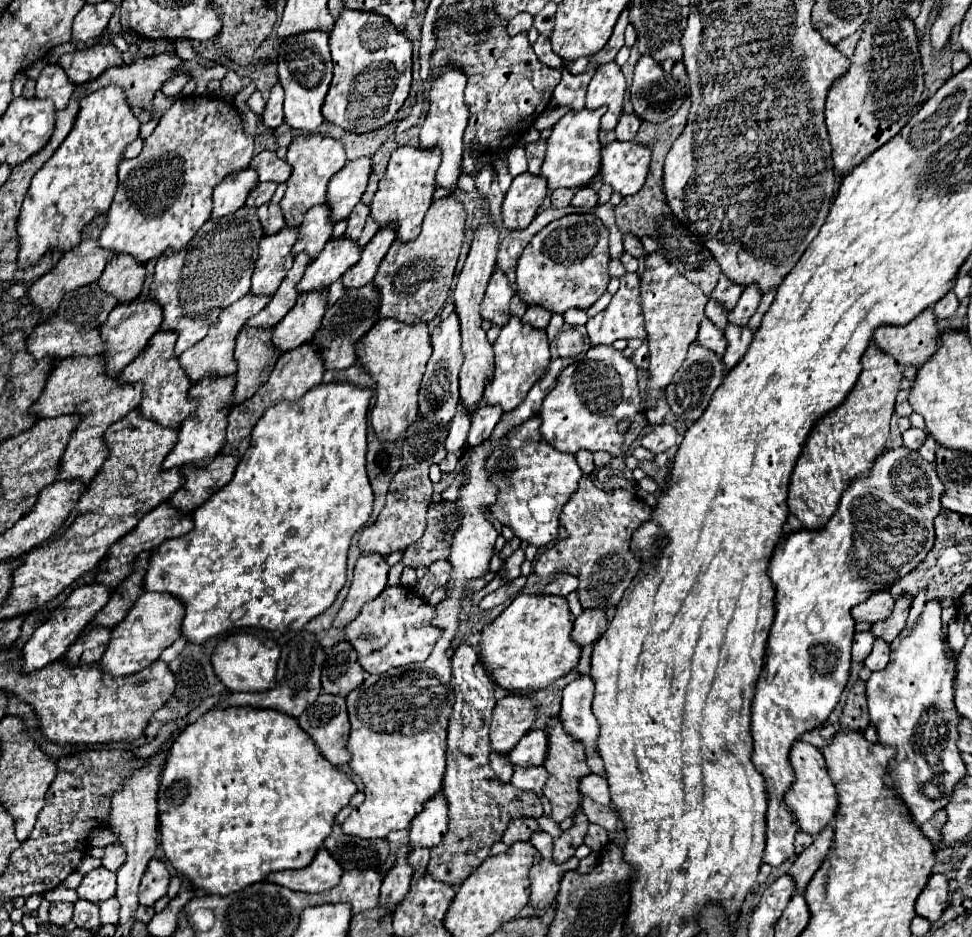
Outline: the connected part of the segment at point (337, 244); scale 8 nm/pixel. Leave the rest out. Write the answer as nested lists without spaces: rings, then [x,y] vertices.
[[[339,237],[335,241],[327,241],[317,259],[309,263],[301,281],[297,283],[299,293],[317,291],[329,287],[333,281],[341,279],[341,275],[359,261],[359,245],[357,241]]]

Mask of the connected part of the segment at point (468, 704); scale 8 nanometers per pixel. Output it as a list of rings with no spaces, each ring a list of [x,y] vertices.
[[[461,643],[453,653],[451,665],[455,705],[447,727],[447,767],[441,787],[449,809],[449,829],[443,841],[431,849],[427,875],[455,887],[461,885],[479,867],[479,863],[491,855],[491,845],[501,841],[501,835],[511,819],[537,819],[543,815],[543,807],[537,795],[529,795],[529,791],[515,791],[509,783],[499,783],[489,767],[491,745],[487,739],[487,723],[491,723],[491,711],[495,707],[495,687],[481,667],[477,653],[471,645]]]

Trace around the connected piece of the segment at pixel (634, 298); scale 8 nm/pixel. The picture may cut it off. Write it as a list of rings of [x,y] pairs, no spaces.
[[[625,273],[621,287],[613,295],[609,307],[587,321],[587,335],[591,345],[611,345],[615,339],[645,339],[643,315],[639,311],[639,277]]]

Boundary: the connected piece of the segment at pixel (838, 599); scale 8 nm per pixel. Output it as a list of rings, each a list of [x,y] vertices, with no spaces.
[[[897,447],[897,449],[889,449],[889,451],[883,451],[883,455],[879,455],[877,463],[873,465],[873,469],[859,477],[857,481],[853,481],[849,485],[849,489],[843,493],[841,497],[841,503],[839,503],[839,509],[833,513],[833,517],[827,521],[825,527],[817,529],[817,531],[807,531],[807,529],[801,529],[801,531],[795,531],[791,535],[787,535],[785,539],[781,539],[773,551],[773,557],[769,561],[769,577],[775,585],[775,621],[773,621],[773,627],[769,632],[767,640],[766,654],[764,659],[764,666],[761,672],[761,677],[755,685],[755,697],[753,697],[753,705],[751,705],[751,735],[753,735],[753,755],[751,755],[751,761],[755,765],[755,769],[763,775],[765,779],[765,785],[767,785],[767,799],[769,799],[769,807],[767,807],[767,845],[765,845],[765,851],[763,851],[763,863],[771,865],[771,867],[779,867],[783,861],[787,861],[791,855],[793,855],[793,837],[795,833],[799,831],[797,823],[793,821],[793,815],[791,811],[785,807],[785,801],[783,801],[783,793],[791,787],[793,783],[793,771],[791,771],[791,765],[789,765],[789,751],[791,751],[791,745],[807,731],[813,731],[815,727],[823,725],[829,717],[829,713],[835,709],[835,705],[839,703],[839,697],[845,689],[845,683],[849,679],[849,667],[851,667],[851,641],[853,641],[853,633],[855,633],[855,621],[851,619],[851,607],[859,605],[861,601],[865,601],[867,597],[871,597],[873,593],[877,591],[883,591],[883,589],[889,589],[893,583],[897,583],[901,577],[905,577],[911,569],[915,569],[915,565],[919,565],[925,555],[931,551],[933,547],[933,541],[935,541],[935,531],[933,531],[933,519],[939,515],[941,511],[941,493],[943,493],[943,483],[939,481],[937,473],[935,473],[935,465],[921,459],[917,455],[917,451],[911,451],[907,447]]]

